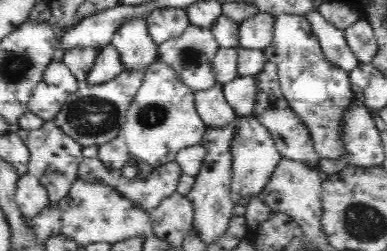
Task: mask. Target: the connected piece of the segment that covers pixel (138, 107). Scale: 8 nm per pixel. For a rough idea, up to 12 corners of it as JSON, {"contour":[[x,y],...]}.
{"contour":[[157,53],[108,168],[155,168],[200,144],[197,91]]}

